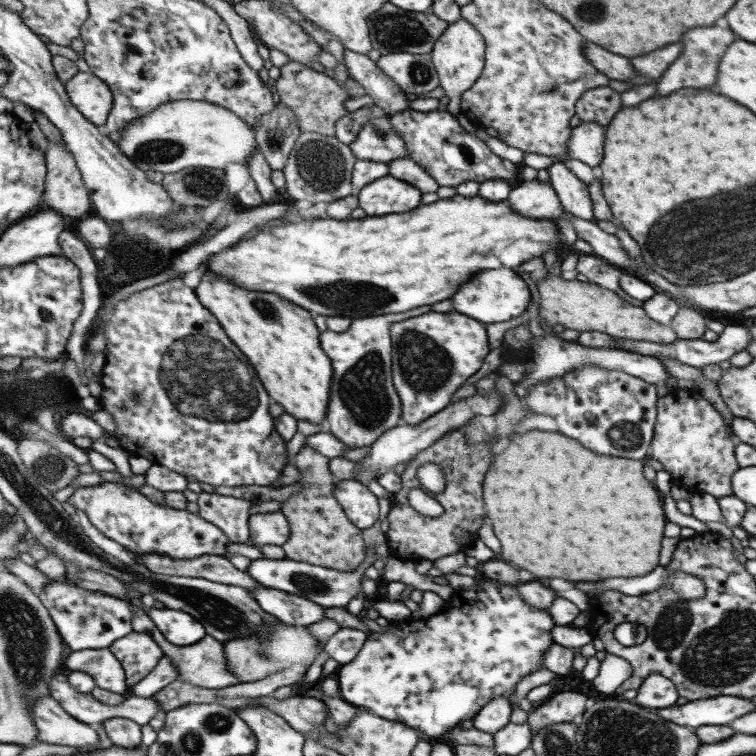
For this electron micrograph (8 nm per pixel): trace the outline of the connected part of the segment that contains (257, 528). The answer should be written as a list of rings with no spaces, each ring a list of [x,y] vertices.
[[[269,512],[268,514],[255,514],[248,517],[247,528],[249,540],[253,540],[253,546],[273,544],[281,546],[289,536],[289,526],[281,512]]]

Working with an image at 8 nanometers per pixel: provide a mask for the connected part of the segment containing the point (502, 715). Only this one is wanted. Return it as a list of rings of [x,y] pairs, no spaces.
[[[505,697],[488,700],[471,719],[471,726],[488,734],[495,734],[509,722],[511,707]]]

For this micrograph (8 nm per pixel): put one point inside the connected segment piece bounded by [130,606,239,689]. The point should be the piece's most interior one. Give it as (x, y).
(202, 664)

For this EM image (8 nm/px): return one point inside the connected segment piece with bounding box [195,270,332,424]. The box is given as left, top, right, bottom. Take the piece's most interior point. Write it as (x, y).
(280, 340)

